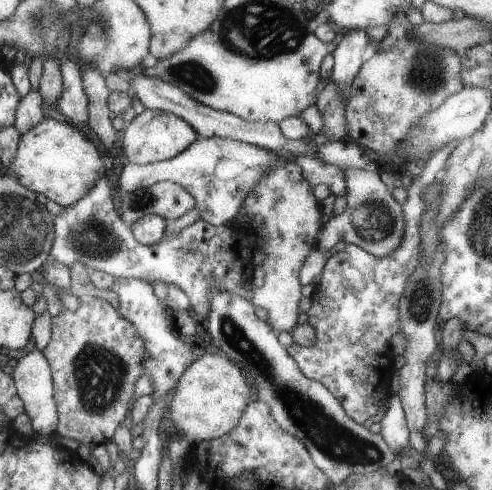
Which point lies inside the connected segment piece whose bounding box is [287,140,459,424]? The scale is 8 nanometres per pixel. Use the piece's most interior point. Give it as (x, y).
(355, 307)

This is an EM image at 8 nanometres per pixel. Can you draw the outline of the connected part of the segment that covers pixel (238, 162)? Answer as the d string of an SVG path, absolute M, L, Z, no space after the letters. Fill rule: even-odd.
M200 137L195 143L174 158L151 164L138 165L127 163L117 172L115 178L116 194L118 198L126 198L128 194L136 192L138 188L147 188L159 181L170 181L180 184L198 202L196 210L200 219L211 226L221 226L236 217L246 194L256 186L256 182L268 172L270 164L274 162L288 162L286 158L278 156L274 150L266 150L260 146L237 142L230 138Z

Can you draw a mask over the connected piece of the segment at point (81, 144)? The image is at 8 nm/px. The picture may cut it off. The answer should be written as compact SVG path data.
M44 118L36 126L30 128L28 132L21 134L16 152L12 164L8 166L8 173L16 176L20 180L20 184L29 189L29 194L42 193L50 201L58 203L60 207L71 207L72 204L79 203L80 200L84 199L84 196L90 194L92 188L95 188L96 184L108 172L105 156L103 156L102 151L94 146L94 142L87 138L83 129L50 118Z

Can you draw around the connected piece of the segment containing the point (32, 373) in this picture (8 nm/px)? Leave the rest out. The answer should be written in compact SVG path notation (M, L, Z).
M34 348L18 359L12 376L35 434L50 437L59 427L59 414L54 400L52 370L46 358Z

